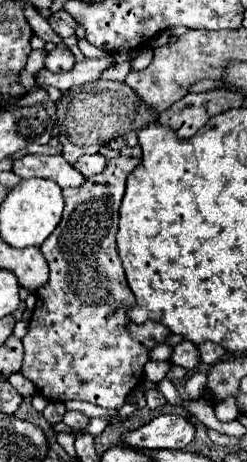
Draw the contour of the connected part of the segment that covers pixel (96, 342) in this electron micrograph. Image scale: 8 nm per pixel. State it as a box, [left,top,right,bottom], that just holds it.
[20,156,170,410]

